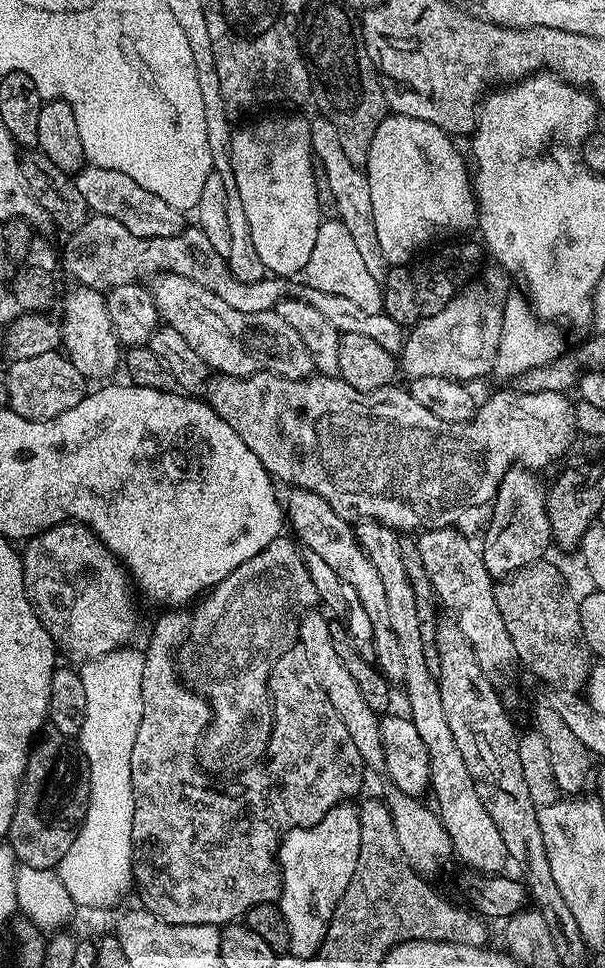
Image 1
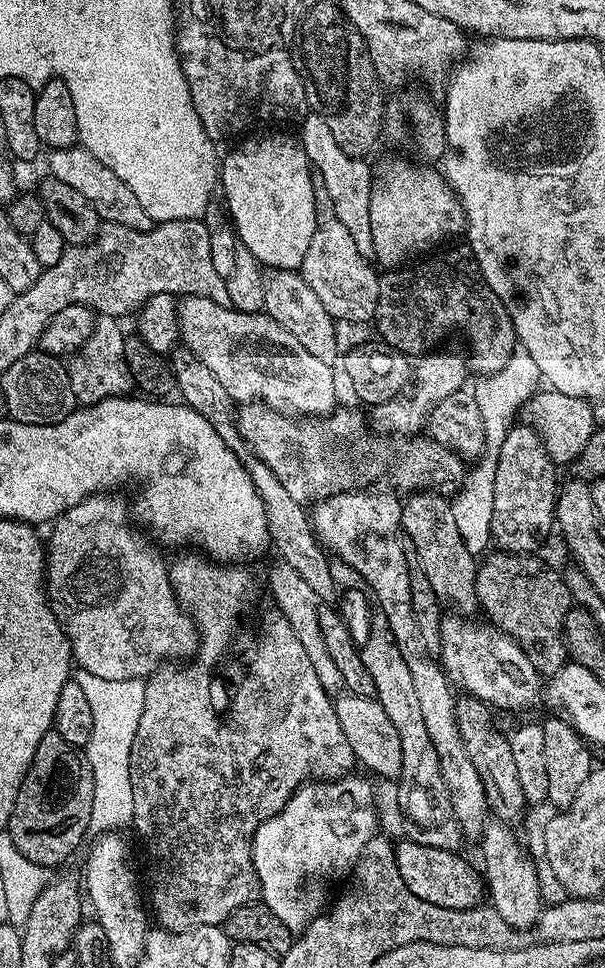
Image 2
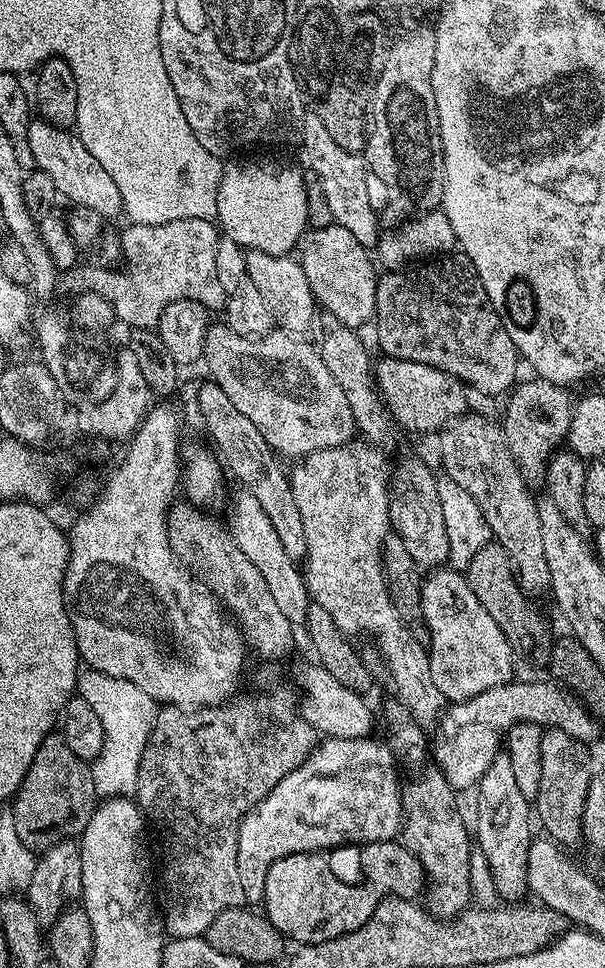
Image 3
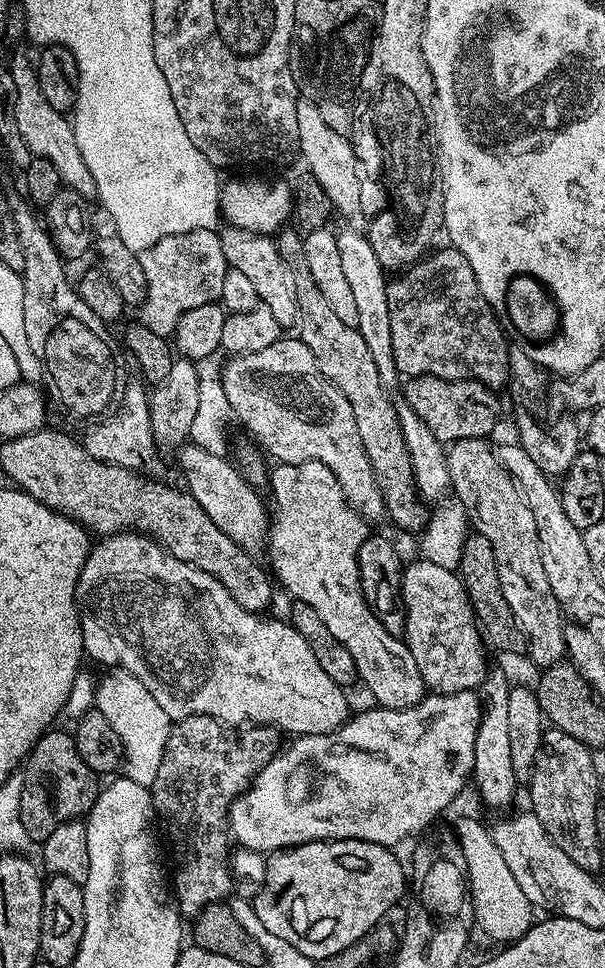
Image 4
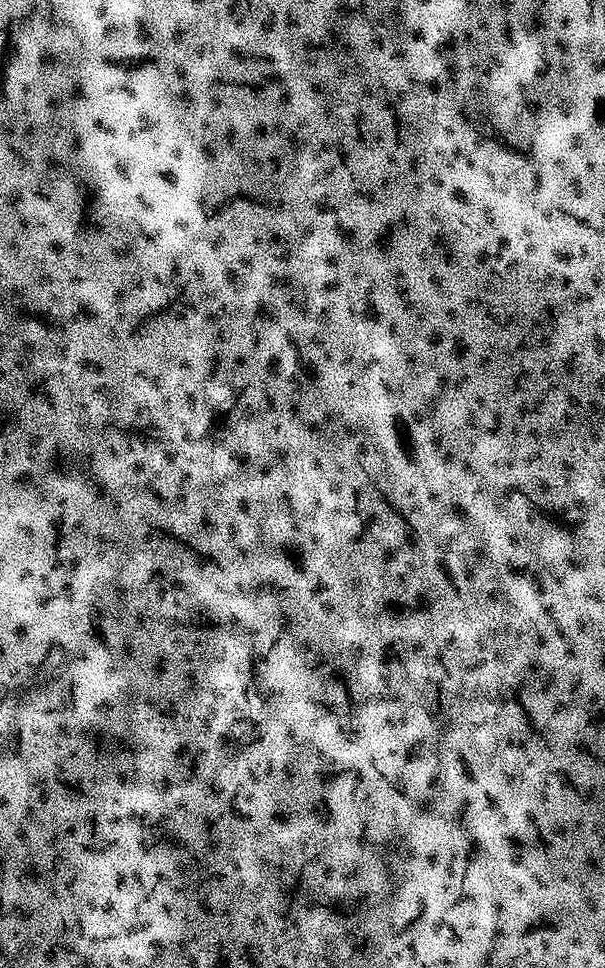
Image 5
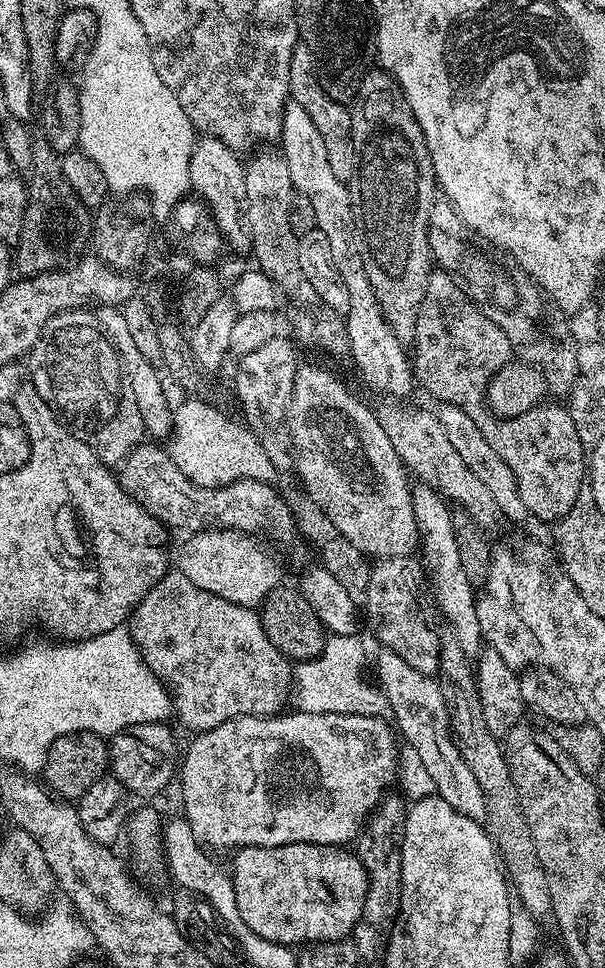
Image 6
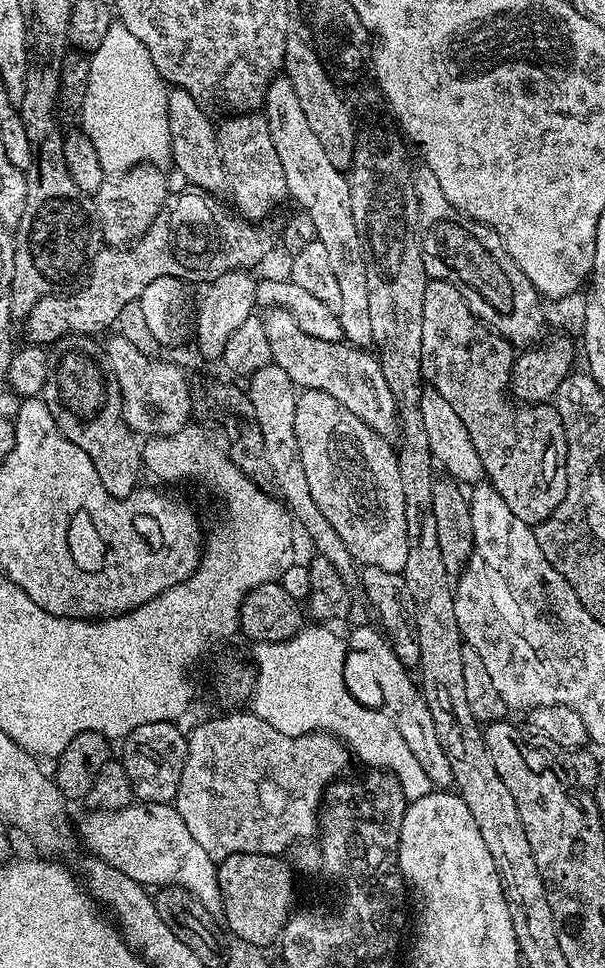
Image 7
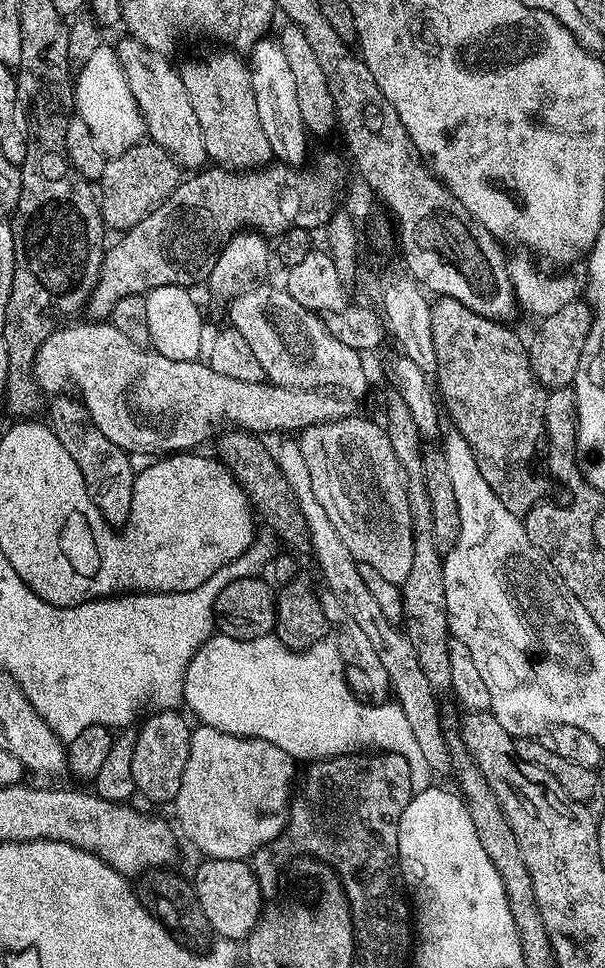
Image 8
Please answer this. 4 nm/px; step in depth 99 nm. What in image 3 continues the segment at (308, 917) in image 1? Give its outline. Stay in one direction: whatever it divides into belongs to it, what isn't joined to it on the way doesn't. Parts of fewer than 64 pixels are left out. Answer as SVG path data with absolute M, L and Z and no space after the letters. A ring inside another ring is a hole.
M368 736L353 740L328 738L317 743L306 760L282 777L264 800L244 813L238 834L238 878L249 901L259 901L263 897L268 867L283 856L331 850L341 844L375 844L377 840L392 840L399 833L402 827L402 780L396 777L398 761L387 743L379 744L372 739Z

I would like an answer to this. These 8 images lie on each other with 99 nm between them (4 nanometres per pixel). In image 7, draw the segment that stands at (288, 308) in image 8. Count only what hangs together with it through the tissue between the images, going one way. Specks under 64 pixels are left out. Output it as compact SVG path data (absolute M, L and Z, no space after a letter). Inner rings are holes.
M272 307L263 313L266 338L270 344L271 363L277 364L290 374L297 389L322 390L330 398L338 398L350 414L362 418L370 430L380 436L392 438L397 435L396 403L386 378L382 378L379 359L371 351L355 347L347 342L326 342L302 332L302 326L288 310Z

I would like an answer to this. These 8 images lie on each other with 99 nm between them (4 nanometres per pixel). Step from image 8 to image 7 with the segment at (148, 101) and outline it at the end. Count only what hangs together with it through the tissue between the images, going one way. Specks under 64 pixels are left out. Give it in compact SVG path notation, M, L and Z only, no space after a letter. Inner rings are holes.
M172 88L168 93L168 121L172 135L171 163L189 180L193 189L209 194L225 191L228 175L222 166L222 154L218 150L216 128L208 121L205 109L181 88Z

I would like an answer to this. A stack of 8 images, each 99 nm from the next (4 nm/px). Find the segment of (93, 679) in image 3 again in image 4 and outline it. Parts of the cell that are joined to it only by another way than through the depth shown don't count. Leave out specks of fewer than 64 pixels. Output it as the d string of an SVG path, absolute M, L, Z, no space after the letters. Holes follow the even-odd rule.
M114 670L107 674L95 687L95 707L119 736L124 753L125 775L137 783L150 786L160 766L172 719L155 701L150 690L133 675L123 670Z

